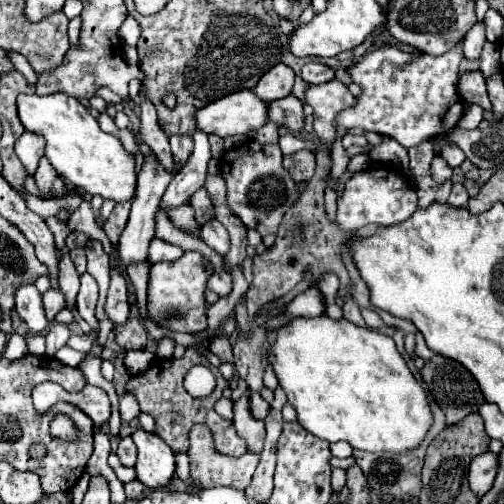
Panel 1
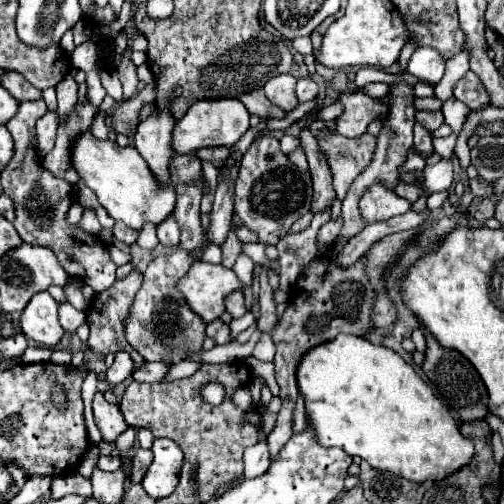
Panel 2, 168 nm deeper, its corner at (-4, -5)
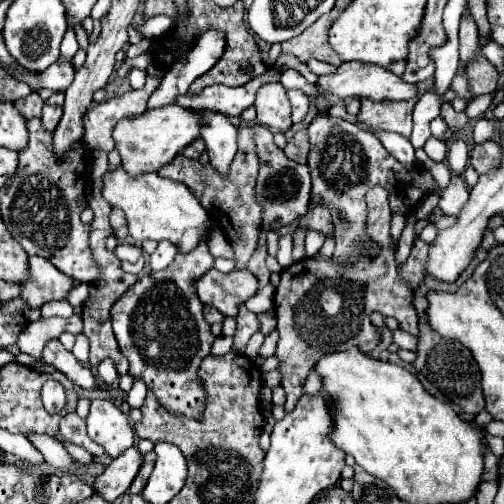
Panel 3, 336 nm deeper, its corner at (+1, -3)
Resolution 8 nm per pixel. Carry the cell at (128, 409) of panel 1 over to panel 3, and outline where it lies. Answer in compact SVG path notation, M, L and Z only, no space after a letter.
M131 446L121 456L117 456L101 476L95 478L95 492L101 494L107 502L113 502L117 496L127 492L133 478L137 476L139 466L141 466L141 452Z

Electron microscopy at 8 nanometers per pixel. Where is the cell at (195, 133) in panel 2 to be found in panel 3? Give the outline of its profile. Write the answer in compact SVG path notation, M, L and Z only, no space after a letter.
M173 104L165 108L147 110L141 116L121 120L113 130L113 138L121 154L121 166L125 166L129 174L137 176L143 172L157 172L161 166L169 164L177 154L183 152L185 146L201 138L201 132L203 132L201 114Z

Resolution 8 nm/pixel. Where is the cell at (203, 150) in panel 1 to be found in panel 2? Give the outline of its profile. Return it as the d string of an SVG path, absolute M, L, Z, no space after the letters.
M168 216L168 218L160 224L160 228L158 228L158 240L160 240L160 244L166 246L166 248L172 248L172 246L178 244L178 240L180 240L180 230L178 230L178 224L176 224L174 216Z

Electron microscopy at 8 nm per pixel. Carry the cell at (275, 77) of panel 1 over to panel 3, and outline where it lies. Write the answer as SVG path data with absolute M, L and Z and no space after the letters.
M269 82L259 88L255 98L257 122L265 124L273 132L287 132L291 128L291 108L287 90L281 82Z

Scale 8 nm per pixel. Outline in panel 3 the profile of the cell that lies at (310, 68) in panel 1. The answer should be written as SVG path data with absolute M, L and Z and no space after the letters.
M289 90L287 96L293 108L293 122L301 122L309 110L309 98L301 90Z

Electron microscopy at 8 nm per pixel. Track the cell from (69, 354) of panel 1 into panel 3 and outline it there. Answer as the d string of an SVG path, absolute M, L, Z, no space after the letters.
M109 358L103 360L97 367L97 370L98 378L107 387L110 386L118 378L117 370Z

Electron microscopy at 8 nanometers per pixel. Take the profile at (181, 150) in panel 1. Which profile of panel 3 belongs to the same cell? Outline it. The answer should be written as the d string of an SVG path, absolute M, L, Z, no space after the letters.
M199 242L191 252L177 252L165 270L141 276L111 308L113 332L129 360L129 374L145 380L165 408L193 418L201 416L205 398L197 370L215 340L203 318L203 304L193 290L193 282L211 268L213 256L207 244Z

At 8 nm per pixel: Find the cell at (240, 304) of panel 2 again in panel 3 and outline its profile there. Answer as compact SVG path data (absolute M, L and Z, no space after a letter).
M245 304L239 306L239 312L237 312L237 332L233 336L233 350L235 352L245 352L245 344L247 340L259 330L259 322L257 322L257 316L253 312L249 312L245 308Z

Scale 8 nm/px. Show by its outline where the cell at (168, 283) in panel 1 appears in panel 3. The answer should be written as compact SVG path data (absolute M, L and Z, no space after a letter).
M211 268L195 282L197 296L205 306L215 306L225 316L235 316L237 306L257 292L257 278L249 270L219 272Z

